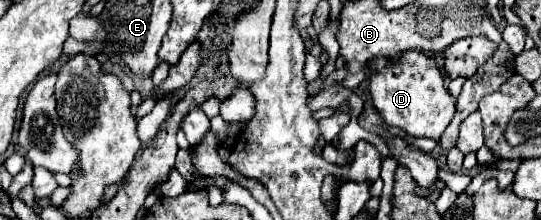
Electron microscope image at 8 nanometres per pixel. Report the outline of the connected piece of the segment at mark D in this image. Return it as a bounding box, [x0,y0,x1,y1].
[369,50,455,140]

